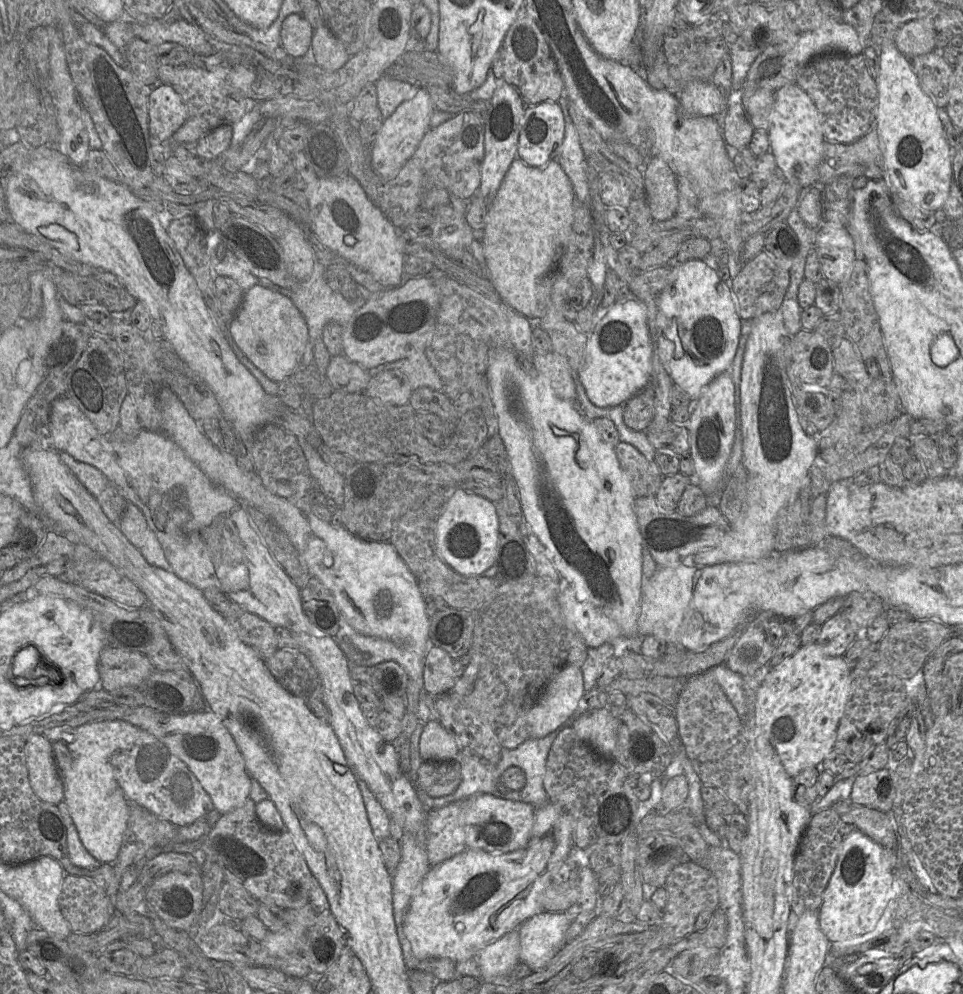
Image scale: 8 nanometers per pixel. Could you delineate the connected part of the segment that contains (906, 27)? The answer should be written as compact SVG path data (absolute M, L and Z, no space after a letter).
M912 20L900 26L894 44L908 59L936 49L937 31L931 20Z

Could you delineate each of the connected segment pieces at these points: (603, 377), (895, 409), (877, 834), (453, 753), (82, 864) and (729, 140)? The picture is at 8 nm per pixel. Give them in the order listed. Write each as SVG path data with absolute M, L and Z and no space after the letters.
M638 299L612 305L595 325L585 349L585 358L577 375L588 399L601 408L624 405L631 397L650 384L654 342L648 325L645 304Z
M847 336L833 341L832 351L835 373L840 374L849 382L852 387L852 394L842 394L841 410L835 421L826 429L826 435L818 443L818 455L822 459L824 475L831 484L840 480L851 479L859 471L878 466L890 455L891 447L897 438L910 438L910 426L913 420L905 411L893 380L882 376L871 377L867 372L865 360Z
M851 805L848 814L858 830L868 836L871 840L880 844L883 848L893 848L897 844L897 823L894 823L892 814L882 812L863 805Z
M429 721L420 736L419 751L424 761L454 762L459 755L459 746L438 721Z
M62 801L57 805L57 808L67 832L67 849L70 862L74 866L83 869L95 869L99 867L101 863L83 846L67 804Z
M730 93L724 112L723 137L727 147L743 149L749 147L756 129L749 122L742 105L741 93Z

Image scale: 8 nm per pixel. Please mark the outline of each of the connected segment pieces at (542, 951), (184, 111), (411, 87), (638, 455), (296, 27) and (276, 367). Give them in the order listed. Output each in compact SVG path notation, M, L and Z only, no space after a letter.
M541 911L524 921L518 928L520 963L531 972L544 968L567 942L567 930L572 922L568 912Z
M163 83L149 94L149 126L152 143L169 143L174 133L189 118L189 111L176 90Z
M384 75L375 82L375 87L377 106L385 119L392 115L402 102L415 97L421 89L416 84L391 79Z
M620 441L615 452L621 468L626 473L634 497L655 497L664 478L655 460L648 460L636 447Z
M288 15L280 31L282 48L292 58L301 58L311 49L313 30L302 15Z
M255 285L245 291L242 304L229 322L229 333L245 356L270 380L280 383L296 371L309 341L305 318L290 298Z

